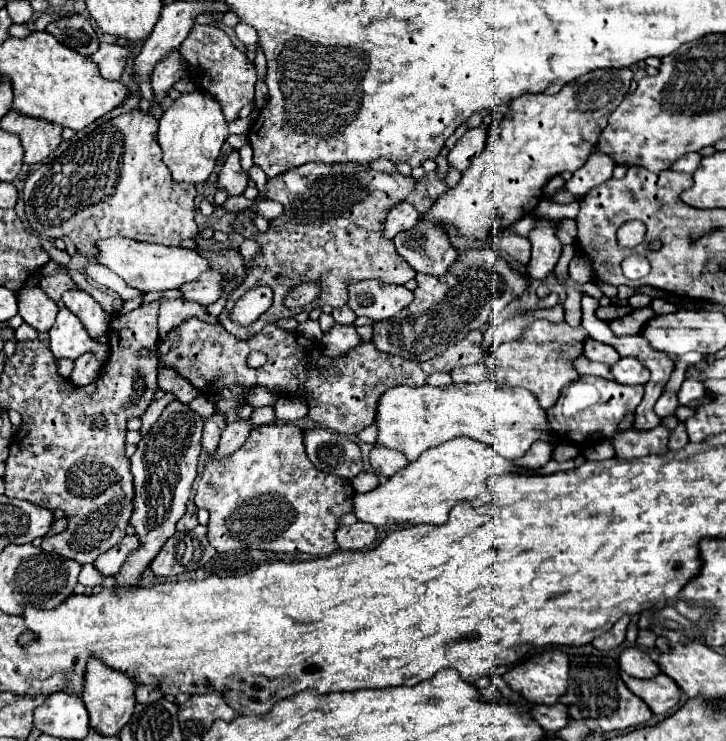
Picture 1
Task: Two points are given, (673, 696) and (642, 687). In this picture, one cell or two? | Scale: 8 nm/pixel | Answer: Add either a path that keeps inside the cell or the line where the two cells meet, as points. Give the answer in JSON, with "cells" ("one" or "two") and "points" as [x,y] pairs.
{"cells":"one","points":[[658,690]]}

